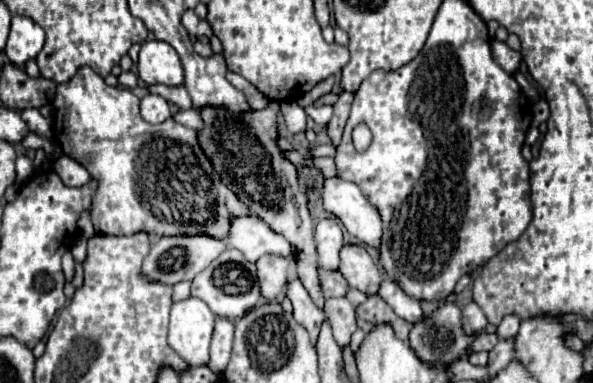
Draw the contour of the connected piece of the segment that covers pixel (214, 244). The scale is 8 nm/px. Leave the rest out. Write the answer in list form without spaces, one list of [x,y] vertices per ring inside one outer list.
[[[162,236],[150,250],[150,254],[144,260],[142,274],[148,280],[164,282],[164,284],[176,284],[180,280],[192,280],[198,272],[202,272],[220,252],[226,250],[226,240],[214,238],[214,236]]]

